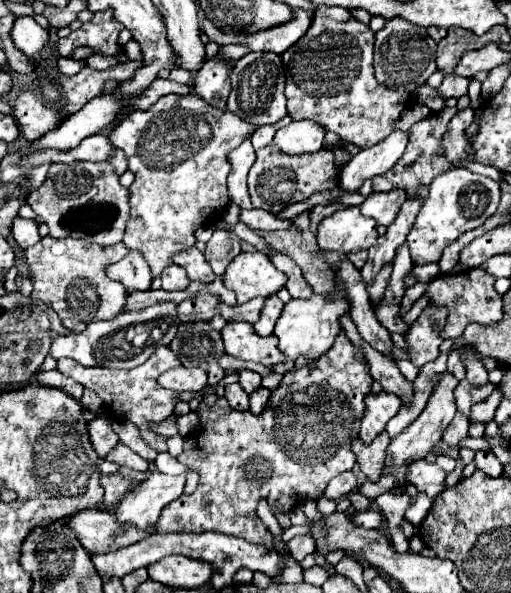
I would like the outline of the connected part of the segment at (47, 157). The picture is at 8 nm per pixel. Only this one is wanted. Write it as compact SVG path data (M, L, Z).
M92 135L80 143L80 147L72 151L42 151L36 155L30 155L28 167L40 165L44 161L54 161L54 163L72 163L72 161L108 161L112 157L112 143L106 135Z

